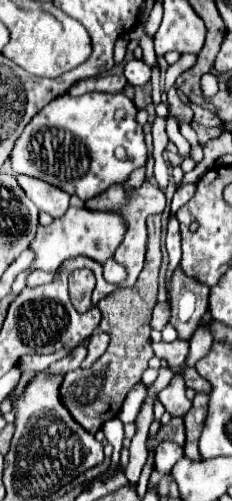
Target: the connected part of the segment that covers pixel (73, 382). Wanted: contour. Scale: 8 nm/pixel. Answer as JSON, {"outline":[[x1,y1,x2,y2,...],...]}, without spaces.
{"outline":[[160,214,148,216,148,240,146,240,146,262,144,268,132,288,118,288,98,302,102,312,100,330,110,334,108,350,88,368,88,370,72,370,64,376,60,386,60,396,66,408,72,412,76,422,86,428,90,434,96,434,106,420,118,416,122,402,132,388,132,384,140,382,142,372,148,368,148,360,154,356,150,346,150,320,152,308,158,298,158,272,162,266,162,250,160,250]]}

